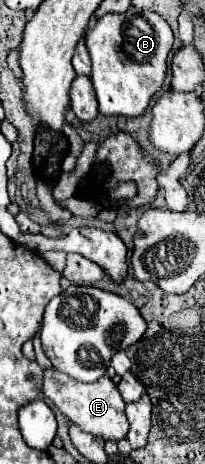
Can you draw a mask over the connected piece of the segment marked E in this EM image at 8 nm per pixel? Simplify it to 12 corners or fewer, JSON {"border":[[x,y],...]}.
{"border":[[45,368],[41,394],[73,424],[123,440],[125,402],[109,376],[83,384]]}

